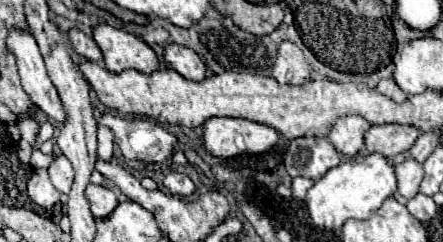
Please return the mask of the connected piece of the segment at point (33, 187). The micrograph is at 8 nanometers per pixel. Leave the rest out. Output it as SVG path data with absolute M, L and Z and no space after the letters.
M36 168L28 180L28 196L44 210L52 210L60 202L60 192L52 186L46 168Z

